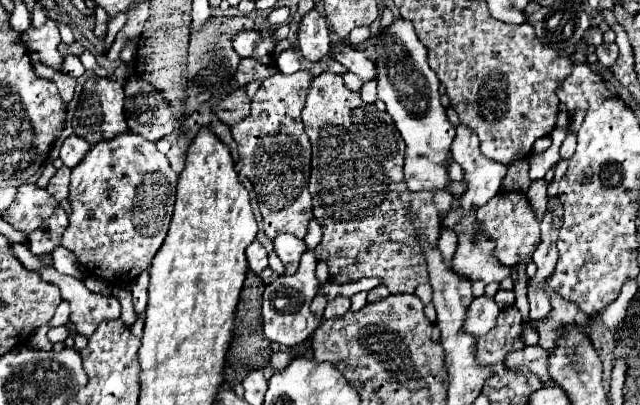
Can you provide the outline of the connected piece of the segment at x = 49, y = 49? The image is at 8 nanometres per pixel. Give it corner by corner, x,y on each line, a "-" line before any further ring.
51,18
35,32
25,32
25,44
29,46
29,50
37,52
39,60
45,66
51,66
53,70
61,70
61,64
63,64
63,56
57,50
59,42
61,42
59,28
57,28
57,22

